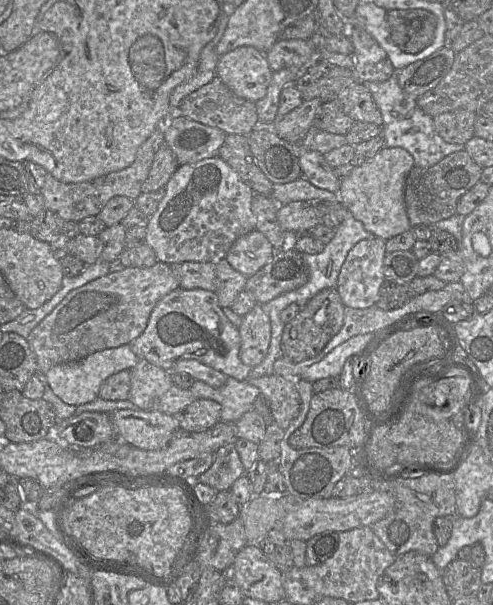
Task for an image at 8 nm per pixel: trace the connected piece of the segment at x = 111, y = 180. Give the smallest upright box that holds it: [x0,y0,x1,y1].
[41,125,164,222]

